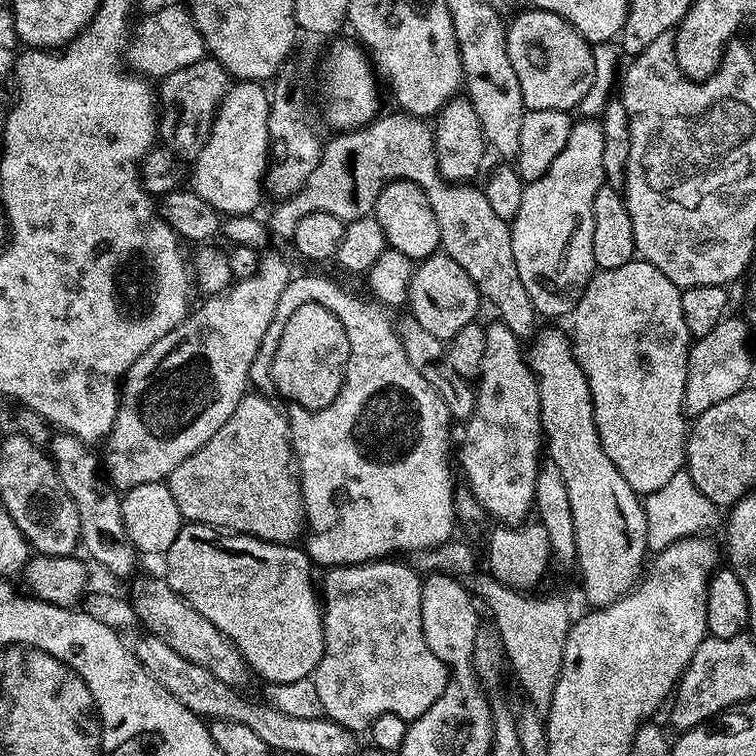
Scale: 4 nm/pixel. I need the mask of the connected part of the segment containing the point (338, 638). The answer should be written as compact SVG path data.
M381 558L379 560L369 560L366 564L332 566L325 571L328 573L324 576L324 588L322 584L324 653L318 662L315 672L312 673L311 679L314 686L317 687L319 701L322 702L323 715L334 723L347 728L353 734L360 734L360 732L367 733L371 729L374 718L380 718L382 714L398 714L398 718L409 722L416 720L422 714L426 714L426 710L430 710L430 706L434 706L434 702L438 702L442 690L446 690L446 686L448 685L448 665L440 661L438 654L434 654L434 650L430 650L430 646L426 646L426 638L422 634L421 573L416 573L410 565L399 564L398 561L399 559L396 558Z

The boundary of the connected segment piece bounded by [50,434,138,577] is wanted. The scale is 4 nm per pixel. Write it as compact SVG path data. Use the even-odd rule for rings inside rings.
M71 434L53 435L50 445L50 455L52 463L56 466L56 473L62 482L62 486L66 486L66 494L70 494L70 498L74 498L74 506L78 506L78 518L80 519L80 544L82 548L88 551L88 556L96 564L101 564L106 571L112 576L128 576L131 577L132 571L136 568L136 559L138 553L136 547L130 542L130 538L126 534L126 526L122 522L122 499L121 493L113 488L111 484L102 479L102 468L92 457L93 449L85 444L83 440Z

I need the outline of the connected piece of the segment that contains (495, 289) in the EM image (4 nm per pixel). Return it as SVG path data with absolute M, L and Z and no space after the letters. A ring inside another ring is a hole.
M399 110L393 111L393 116L381 115L379 118L372 121L371 124L365 124L363 128L353 128L351 130L341 131L333 140L329 139L324 146L324 152L320 156L320 161L318 166L314 166L314 174L310 174L310 179L306 181L306 186L302 186L302 190L298 190L298 194L294 194L289 200L281 200L275 206L276 209L272 212L272 220L270 219L270 232L273 237L276 236L284 242L291 241L294 230L298 227L298 222L302 218L306 218L306 214L314 214L315 212L321 212L322 214L334 214L340 220L345 222L350 220L357 220L363 216L373 215L374 209L376 207L376 199L378 194L382 194L382 190L390 182L395 180L409 180L414 182L424 193L426 198L430 202L430 206L434 210L434 218L438 218L438 230L440 231L440 248L442 249L443 255L454 258L454 262L458 262L458 266L462 266L462 270L466 270L466 274L470 274L470 278L475 282L476 289L479 290L481 297L485 301L488 300L493 304L494 307L500 311L499 319L506 325L510 326L510 330L514 330L516 337L521 340L521 342L528 342L535 337L538 331L538 313L534 302L530 302L530 294L526 294L526 286L522 286L522 278L518 278L518 266L514 266L514 250L512 249L512 230L509 221L498 218L498 214L494 214L494 206L490 206L488 201L487 191L483 187L472 188L471 183L465 182L463 184L454 184L450 180L445 180L444 175L440 173L438 168L438 158L436 157L436 137L434 135L434 128L427 119L418 116L409 116Z

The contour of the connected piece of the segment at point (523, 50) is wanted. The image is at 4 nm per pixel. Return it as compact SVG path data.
M529 7L511 17L506 28L510 63L518 74L524 107L528 110L562 110L571 113L594 82L592 45L558 14Z

